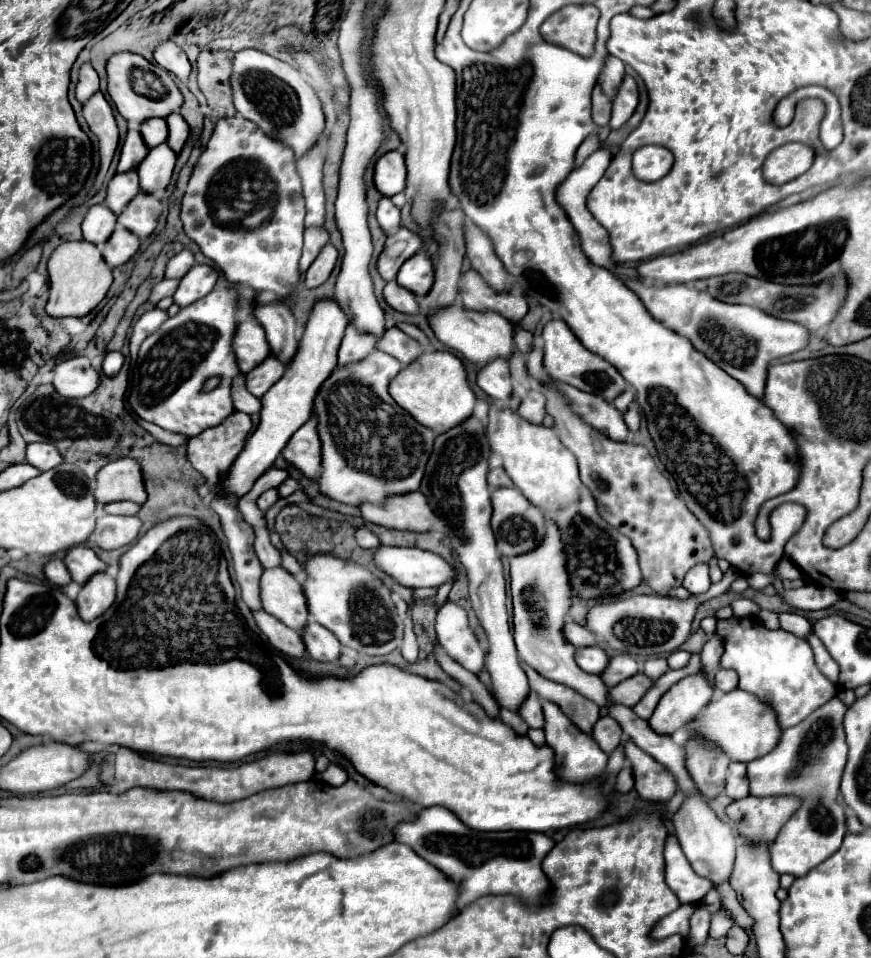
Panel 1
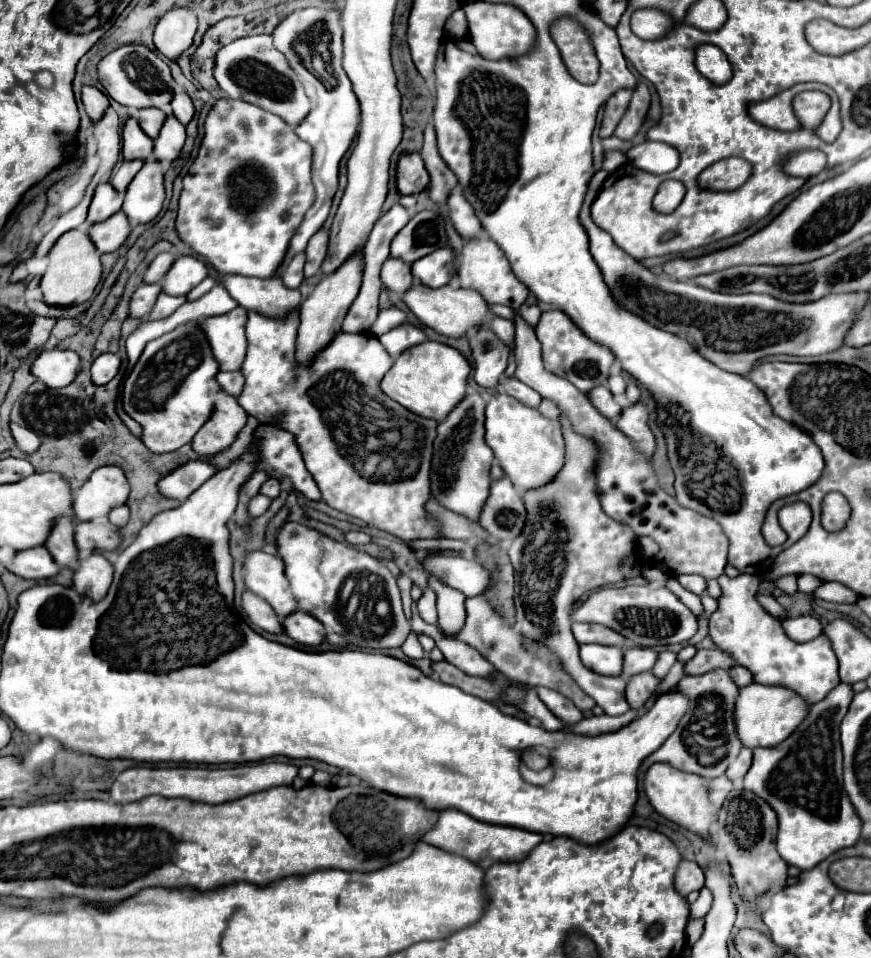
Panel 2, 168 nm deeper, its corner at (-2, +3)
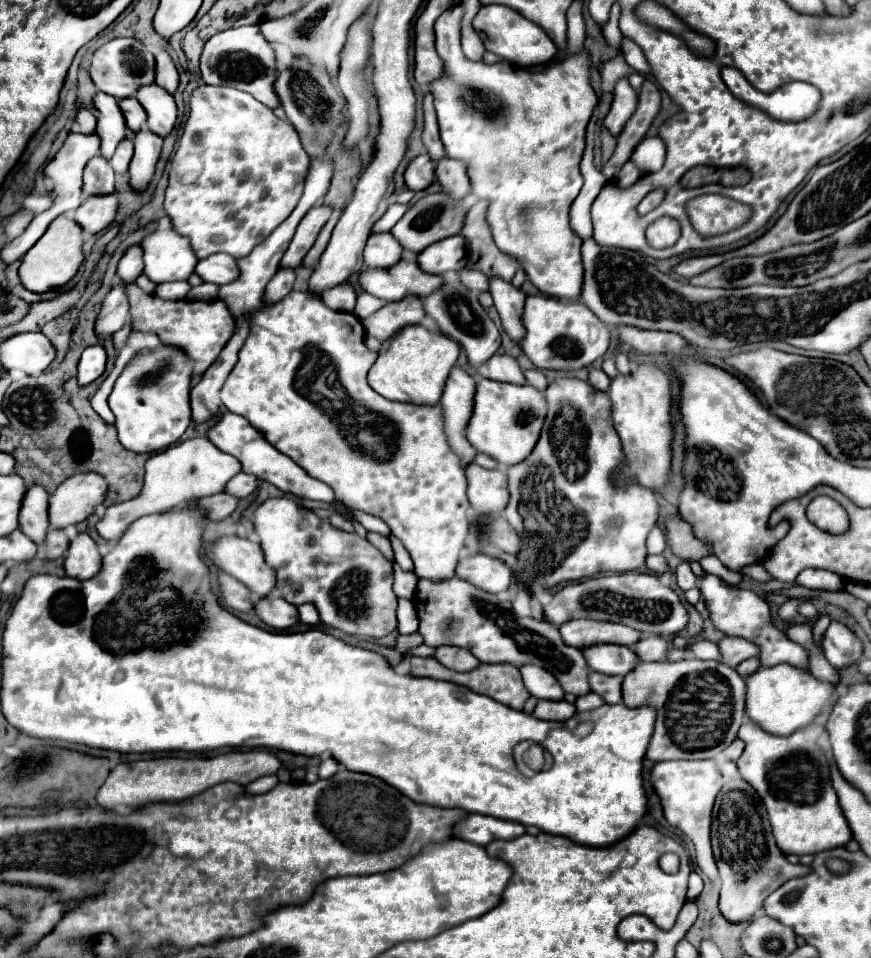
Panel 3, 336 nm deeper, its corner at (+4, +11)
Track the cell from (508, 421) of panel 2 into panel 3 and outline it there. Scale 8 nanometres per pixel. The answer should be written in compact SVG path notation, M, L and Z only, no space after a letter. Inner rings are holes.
M482 378L476 386L474 396L474 412L466 428L466 438L470 444L482 452L492 456L504 466L520 464L528 452L536 446L540 438L540 428L544 426L546 416L546 400L544 394L532 386L516 386L506 382L494 382Z

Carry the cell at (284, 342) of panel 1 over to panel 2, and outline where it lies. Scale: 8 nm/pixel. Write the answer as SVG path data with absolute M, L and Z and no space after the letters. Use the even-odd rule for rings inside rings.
M220 274L220 284L242 306L254 308L266 316L284 316L302 300L298 290L290 290L280 278L250 278L238 274Z

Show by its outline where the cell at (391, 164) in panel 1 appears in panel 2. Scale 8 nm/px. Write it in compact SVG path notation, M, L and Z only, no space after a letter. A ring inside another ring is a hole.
M418 152L404 154L398 162L396 170L396 184L400 194L418 194L422 192L430 182L428 170L424 166L424 160Z

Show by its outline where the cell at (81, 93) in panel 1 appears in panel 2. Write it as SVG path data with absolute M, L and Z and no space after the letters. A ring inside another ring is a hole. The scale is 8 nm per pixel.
M84 86L82 88L82 104L84 104L84 110L90 116L92 124L96 124L104 116L106 108L110 106L108 98L94 86Z

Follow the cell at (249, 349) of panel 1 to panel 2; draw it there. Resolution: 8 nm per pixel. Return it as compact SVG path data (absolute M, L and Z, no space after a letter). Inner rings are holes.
M236 306L226 314L200 320L198 326L212 348L218 368L222 372L240 370L246 356L246 310L242 306Z

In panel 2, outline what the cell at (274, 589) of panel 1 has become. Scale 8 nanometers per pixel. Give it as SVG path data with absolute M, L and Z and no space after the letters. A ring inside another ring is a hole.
M262 550L246 552L244 556L244 584L250 592L264 598L278 618L296 610L288 580L284 576L284 564L278 556L266 554Z

